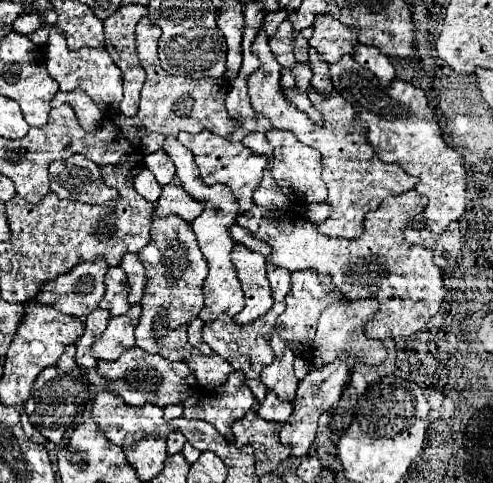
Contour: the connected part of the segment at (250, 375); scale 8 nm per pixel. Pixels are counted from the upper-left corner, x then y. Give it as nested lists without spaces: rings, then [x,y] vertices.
[[[274,303],[272,309],[268,313],[264,313],[262,317],[258,317],[258,321],[252,321],[250,325],[236,325],[232,321],[232,317],[218,317],[212,323],[206,323],[202,329],[202,339],[212,347],[214,353],[218,353],[222,359],[230,361],[230,365],[238,371],[244,373],[246,384],[252,387],[252,384],[258,385],[260,381],[260,372],[272,359],[274,359],[274,351],[268,345],[268,337],[270,331],[274,329],[274,323],[278,319],[278,315],[282,313],[284,303]]]

